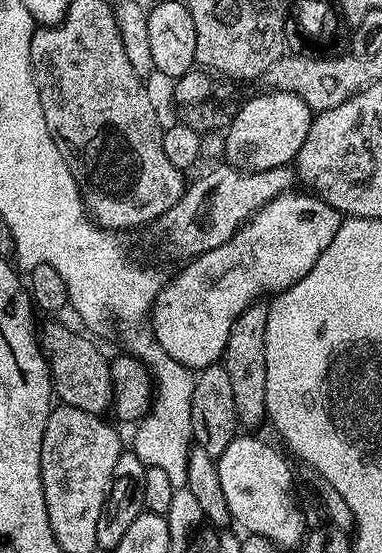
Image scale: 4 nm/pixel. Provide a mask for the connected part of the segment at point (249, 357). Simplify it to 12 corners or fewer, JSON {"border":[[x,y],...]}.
{"border":[[265,303],[232,322],[221,363],[239,425],[266,415]]}

